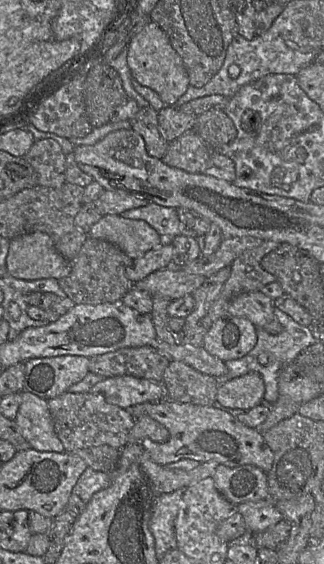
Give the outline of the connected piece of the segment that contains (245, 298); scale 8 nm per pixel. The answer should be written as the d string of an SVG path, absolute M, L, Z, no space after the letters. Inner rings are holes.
M260 290L239 294L229 303L230 315L249 319L257 328L276 335L282 331L282 325L274 313L274 300Z

